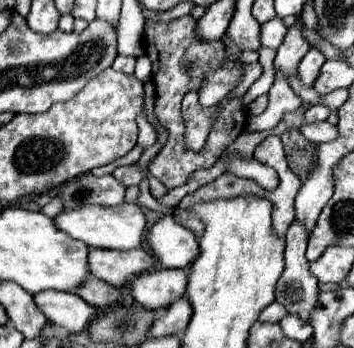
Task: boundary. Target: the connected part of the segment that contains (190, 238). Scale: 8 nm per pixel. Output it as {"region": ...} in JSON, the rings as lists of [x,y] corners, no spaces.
{"region":[[[170,214],[150,228],[148,244],[164,268],[192,266],[200,254],[196,236]]]}

